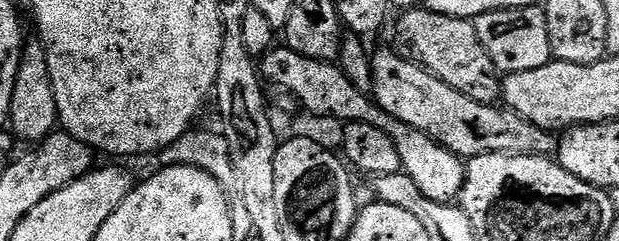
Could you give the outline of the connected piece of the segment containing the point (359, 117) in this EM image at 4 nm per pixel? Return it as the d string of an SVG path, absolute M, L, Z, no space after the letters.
M276 46L264 53L258 68L268 84L281 84L301 104L299 107L305 113L329 116L349 124L368 124L388 135L396 147L401 169L414 178L414 186L418 186L430 202L451 204L461 199L466 175L465 161L422 130L414 130L414 126L406 126L406 122L394 118L394 114L386 114L386 110L382 110L371 95L358 90L335 63L306 58L293 48Z

